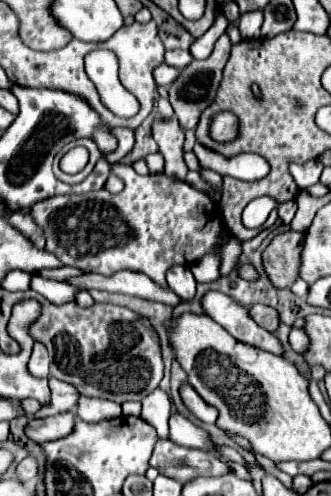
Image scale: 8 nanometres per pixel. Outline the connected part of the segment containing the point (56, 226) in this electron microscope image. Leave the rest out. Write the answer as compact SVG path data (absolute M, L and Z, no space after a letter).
M111 164L111 173L123 180L125 188L119 194L109 194L105 190L91 194L69 194L69 196L53 196L45 198L31 206L31 218L43 230L47 238L45 248L55 254L63 266L73 266L83 272L95 272L103 276L113 276L121 270L147 274L155 284L167 288L165 272L173 266L193 266L207 254L219 252L221 276L227 276L237 268L241 250L237 250L237 238L225 228L225 222L217 210L217 204L205 192L193 188L191 184L169 178L165 174L147 174L139 176L127 164Z

